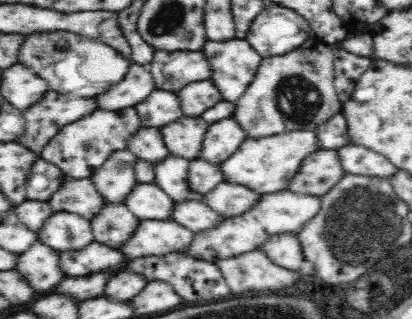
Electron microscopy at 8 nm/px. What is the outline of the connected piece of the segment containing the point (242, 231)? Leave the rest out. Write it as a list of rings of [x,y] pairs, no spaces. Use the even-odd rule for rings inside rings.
[[[282,190],[260,196],[259,202],[243,214],[224,218],[217,226],[194,234],[188,245],[188,255],[196,260],[204,260],[217,264],[220,260],[241,253],[260,249],[270,237],[282,235],[284,232],[298,233],[321,208],[321,199],[312,195],[304,195]]]

